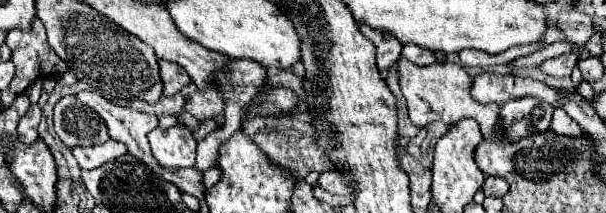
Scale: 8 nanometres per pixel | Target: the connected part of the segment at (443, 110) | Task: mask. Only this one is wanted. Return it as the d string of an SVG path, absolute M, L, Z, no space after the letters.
M404 55L398 59L398 77L400 77L400 89L406 97L408 117L416 127L424 127L432 121L442 121L446 125L454 125L456 121L464 117L472 117L478 121L484 137L494 137L498 131L498 113L500 107L494 103L480 105L470 97L470 83L472 77L456 63L434 63L434 65L414 65Z

